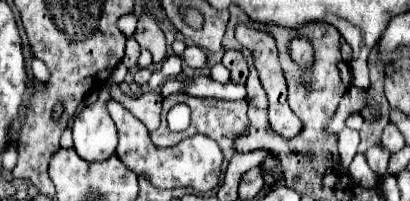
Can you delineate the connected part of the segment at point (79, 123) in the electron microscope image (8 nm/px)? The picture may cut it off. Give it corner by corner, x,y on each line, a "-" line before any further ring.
122,62
117,64
101,90
99,100
93,106
85,106
73,122
75,150
87,162
107,160
107,156
111,156
117,148
117,128
105,108
105,102
111,98
111,83
123,82
127,74
128,69
125,64

